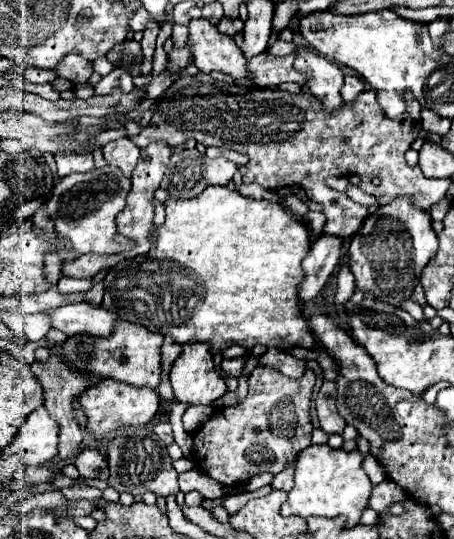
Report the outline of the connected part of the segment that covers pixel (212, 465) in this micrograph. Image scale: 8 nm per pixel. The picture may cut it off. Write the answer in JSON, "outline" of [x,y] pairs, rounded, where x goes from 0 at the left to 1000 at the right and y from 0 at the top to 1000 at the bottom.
{"outline":[[[564,679],[559,690],[551,694],[551,727],[542,742],[507,757],[480,757],[463,772],[463,779],[427,805],[432,865],[463,887],[480,891],[489,902],[533,902],[564,879],[577,879],[577,876],[612,879],[617,872],[626,872],[626,865],[643,857],[648,846],[683,824],[687,787],[683,787],[678,757],[683,757],[683,735],[687,735],[692,709],[696,709],[696,698],[687,683],[674,683],[665,701],[634,701],[617,694],[612,686]]]}

